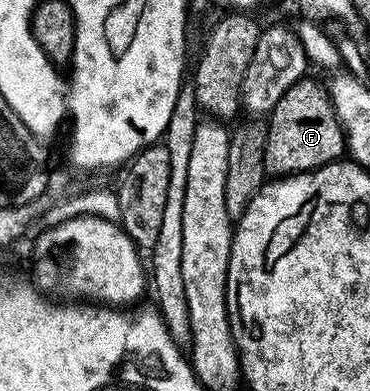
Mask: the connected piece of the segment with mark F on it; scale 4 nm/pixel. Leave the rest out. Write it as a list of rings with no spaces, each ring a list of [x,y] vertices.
[[[303,79],[288,87],[265,122],[268,143],[264,143],[264,167],[271,178],[311,173],[321,165],[339,160],[347,152],[346,135],[334,114],[327,86],[310,80]]]

